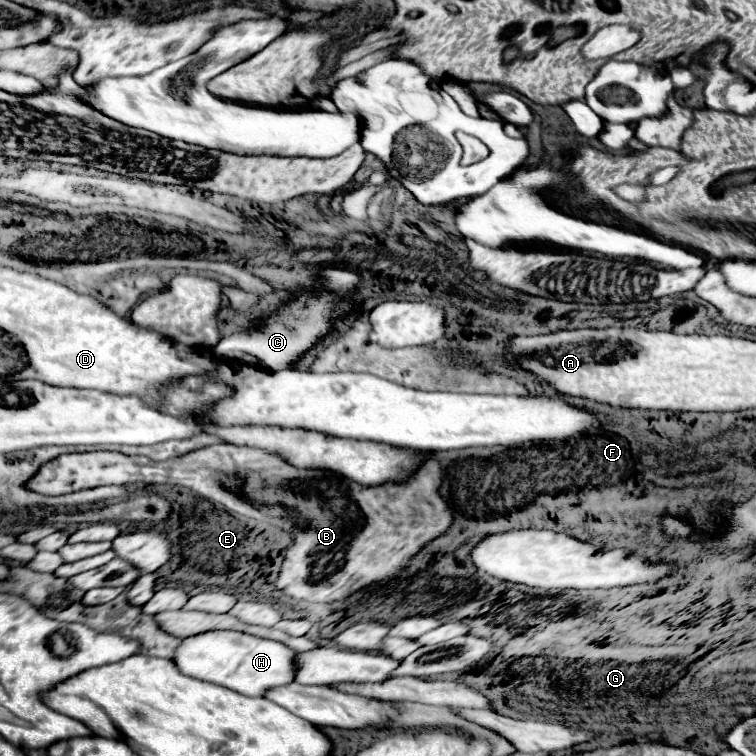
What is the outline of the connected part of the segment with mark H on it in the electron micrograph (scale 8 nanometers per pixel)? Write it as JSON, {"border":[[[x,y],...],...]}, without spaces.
{"border":[[[206,631],[202,635],[194,635],[194,637],[182,637],[178,647],[174,649],[172,661],[184,675],[228,687],[228,689],[238,691],[248,697],[262,697],[266,689],[292,683],[292,679],[294,679],[294,651],[290,647],[286,647],[278,641],[268,641],[268,639],[246,635],[240,631]]]}

